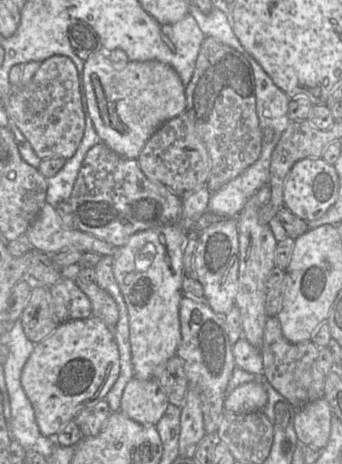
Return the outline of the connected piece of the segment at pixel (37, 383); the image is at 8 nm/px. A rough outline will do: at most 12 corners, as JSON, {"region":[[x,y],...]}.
{"region":[[59,324],[21,373],[42,435],[105,399],[120,373],[113,333]]}

